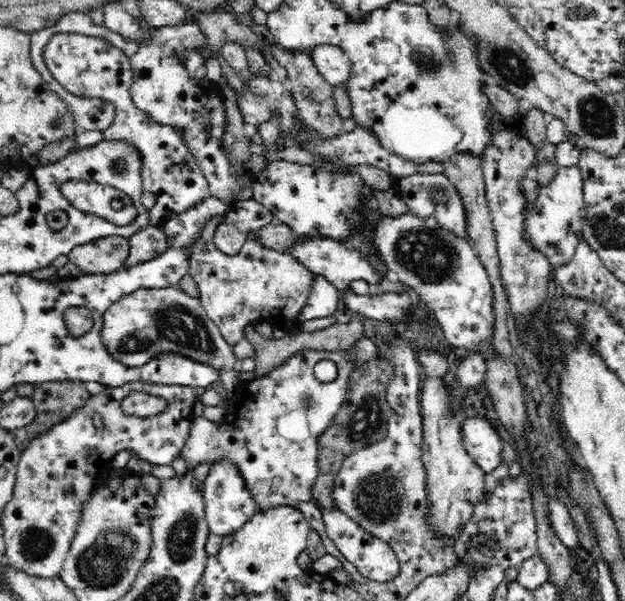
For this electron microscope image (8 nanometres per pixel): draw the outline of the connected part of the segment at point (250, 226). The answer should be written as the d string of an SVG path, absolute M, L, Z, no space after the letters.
M253 198L239 200L233 207L222 210L224 220L219 223L214 233L214 243L219 251L227 255L237 255L241 253L242 245L247 242L247 233L257 231L261 227L272 223L273 214L265 206L257 203Z

